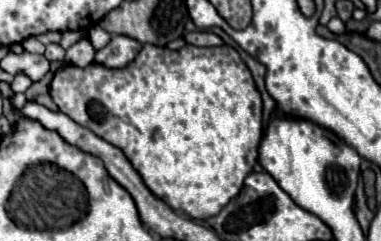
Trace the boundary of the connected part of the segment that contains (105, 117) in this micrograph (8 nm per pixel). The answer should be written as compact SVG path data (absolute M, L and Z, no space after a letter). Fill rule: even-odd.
M144 44L140 54L124 68L106 68L106 66L96 64L96 62L86 66L86 68L64 64L52 78L50 96L52 96L52 100L54 100L54 104L58 106L60 112L70 116L80 126L90 128L94 134L98 134L100 138L104 138L112 146L120 148L126 154L126 158L132 162L136 172L142 176L148 190L156 198L164 200L174 212L182 212L182 214L186 214L194 220L208 220L214 214L218 214L218 210L222 210L222 206L226 206L226 202L230 202L240 192L244 178L250 174L250 170L252 170L252 166L256 164L256 158L258 158L258 142L262 138L262 98L260 98L260 92L254 86L254 80L252 80L252 74L248 70L248 66L242 62L242 58L238 56L238 52L232 46L200 48L200 46L186 44L180 50L168 50L168 48Z

